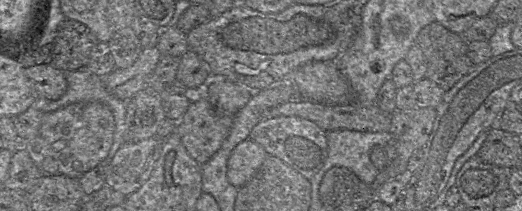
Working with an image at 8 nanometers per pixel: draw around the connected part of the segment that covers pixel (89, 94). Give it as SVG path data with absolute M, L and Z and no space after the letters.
M78 69L72 72L64 72L67 80L65 94L51 102L36 102L44 113L50 113L62 109L74 103L99 102L112 111L115 119L115 132L112 147L105 158L111 164L115 154L125 143L124 132L126 130L127 101L115 97L107 91L103 83L103 77L92 73L88 69Z

